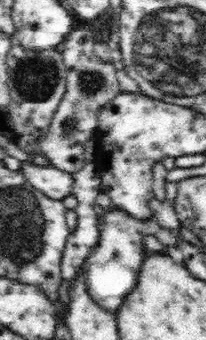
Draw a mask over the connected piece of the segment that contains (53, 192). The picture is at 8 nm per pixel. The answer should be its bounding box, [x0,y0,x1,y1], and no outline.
[18,161,73,200]

